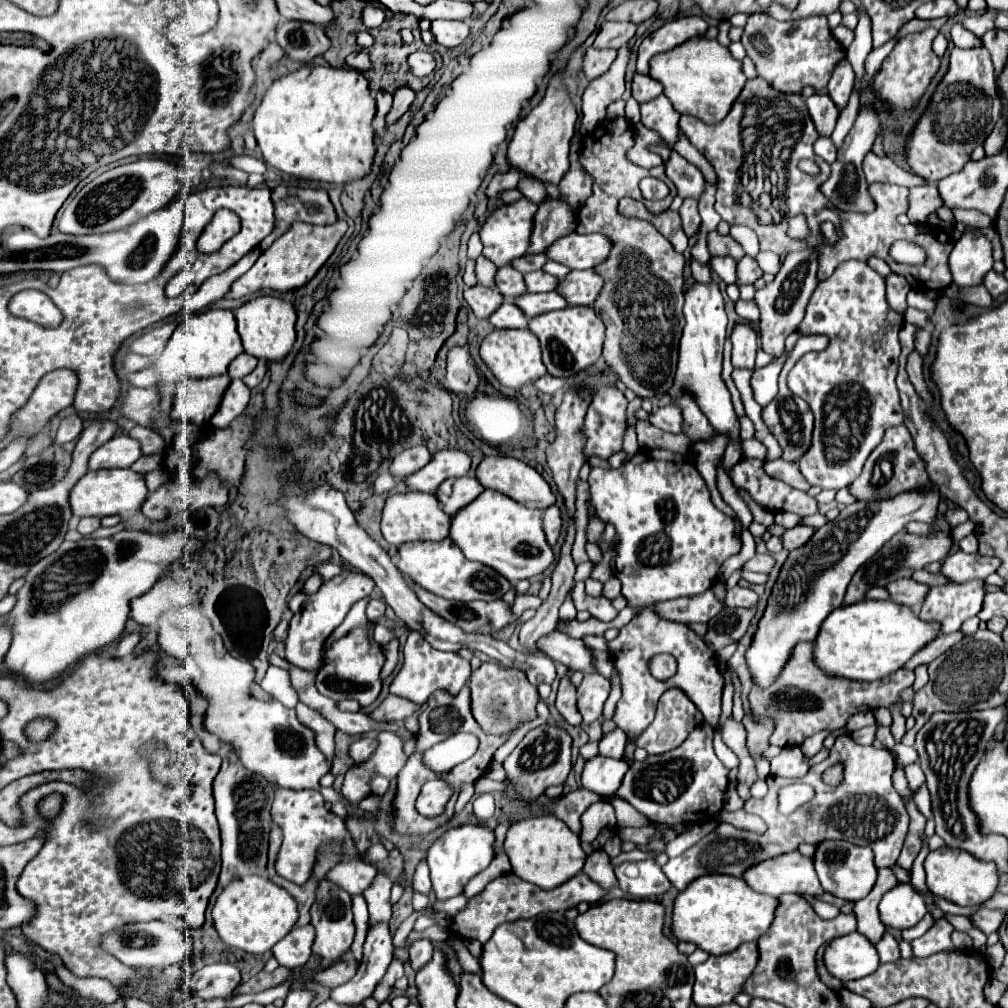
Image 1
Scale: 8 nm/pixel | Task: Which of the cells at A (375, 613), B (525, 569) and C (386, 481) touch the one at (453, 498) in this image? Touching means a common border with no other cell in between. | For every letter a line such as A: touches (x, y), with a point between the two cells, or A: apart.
A: apart
B: touches (470, 502)
C: apart

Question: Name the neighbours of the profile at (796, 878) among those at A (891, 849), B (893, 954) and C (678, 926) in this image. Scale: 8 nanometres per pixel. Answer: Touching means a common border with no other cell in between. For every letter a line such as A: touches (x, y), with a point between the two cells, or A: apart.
A: touches (767, 858)
B: apart
C: touches (756, 890)

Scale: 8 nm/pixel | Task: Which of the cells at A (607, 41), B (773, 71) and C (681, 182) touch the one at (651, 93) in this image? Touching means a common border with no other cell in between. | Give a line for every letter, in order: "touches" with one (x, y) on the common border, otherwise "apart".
A: apart
B: apart
C: apart

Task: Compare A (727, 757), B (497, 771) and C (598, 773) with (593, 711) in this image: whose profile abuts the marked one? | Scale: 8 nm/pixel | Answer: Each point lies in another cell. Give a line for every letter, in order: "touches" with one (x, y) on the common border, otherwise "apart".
A: apart
B: apart
C: apart

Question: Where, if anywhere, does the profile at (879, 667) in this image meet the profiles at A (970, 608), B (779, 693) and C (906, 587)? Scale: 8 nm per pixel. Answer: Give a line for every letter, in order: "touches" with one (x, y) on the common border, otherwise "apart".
A: touches (928, 622)
B: touches (845, 678)
C: touches (901, 604)

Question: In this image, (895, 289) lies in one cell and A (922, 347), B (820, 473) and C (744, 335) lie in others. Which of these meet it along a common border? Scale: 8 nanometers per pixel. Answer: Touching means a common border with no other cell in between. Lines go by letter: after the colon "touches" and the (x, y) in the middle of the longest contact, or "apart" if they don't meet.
A: apart
B: touches (887, 300)
C: apart

